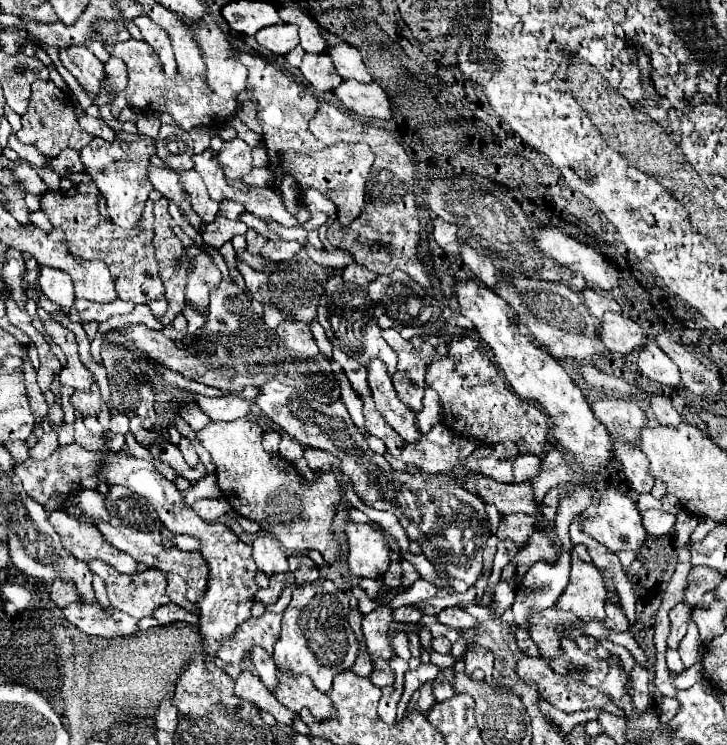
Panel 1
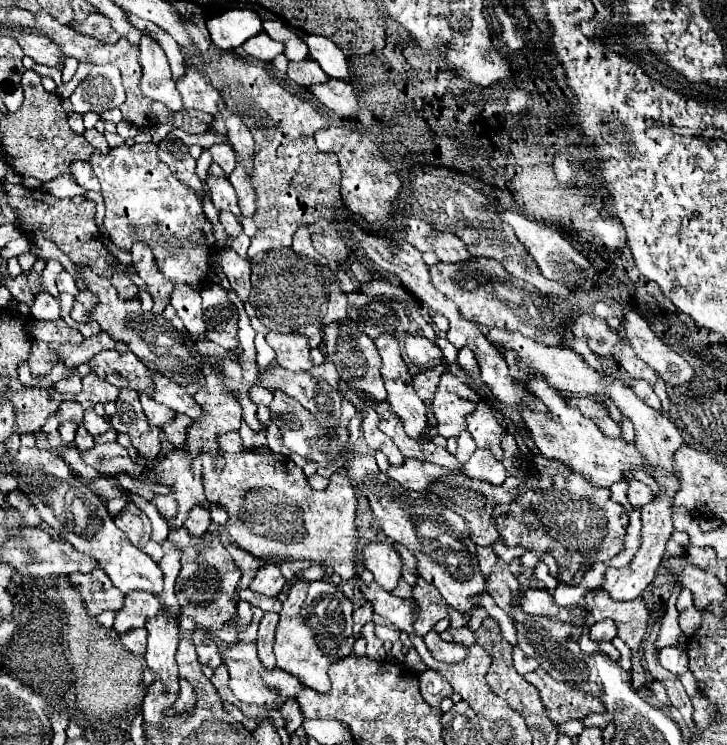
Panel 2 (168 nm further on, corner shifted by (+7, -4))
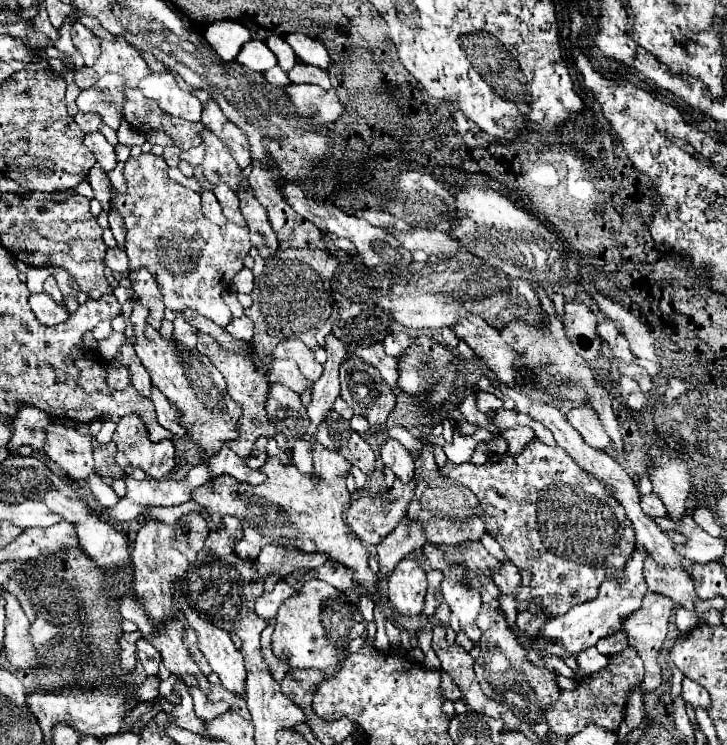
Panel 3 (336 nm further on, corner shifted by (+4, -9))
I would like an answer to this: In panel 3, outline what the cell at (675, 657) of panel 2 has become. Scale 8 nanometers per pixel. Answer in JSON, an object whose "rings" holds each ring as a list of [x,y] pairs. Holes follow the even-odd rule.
{"rings":[[[683,676],[681,686],[683,686],[681,696],[683,696],[683,700],[685,700],[685,702],[689,702],[689,704],[691,704],[691,706],[695,706],[695,708],[697,708],[697,706],[701,706],[701,708],[707,708],[707,706],[709,706],[707,692],[705,692],[699,684],[695,684],[691,678]]]}

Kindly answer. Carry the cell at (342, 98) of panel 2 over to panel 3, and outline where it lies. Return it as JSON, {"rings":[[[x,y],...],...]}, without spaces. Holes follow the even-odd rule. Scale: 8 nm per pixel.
{"rings":[[[289,84],[285,86],[285,92],[301,116],[311,116],[317,122],[335,122],[343,114],[335,88],[323,90],[315,84]]]}

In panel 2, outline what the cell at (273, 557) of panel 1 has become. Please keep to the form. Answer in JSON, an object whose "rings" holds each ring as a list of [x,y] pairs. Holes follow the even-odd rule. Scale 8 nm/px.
{"rings":[[[264,565],[256,573],[254,581],[250,583],[250,589],[254,593],[262,593],[266,597],[278,597],[286,585],[286,579],[280,573],[280,567],[276,565]]]}

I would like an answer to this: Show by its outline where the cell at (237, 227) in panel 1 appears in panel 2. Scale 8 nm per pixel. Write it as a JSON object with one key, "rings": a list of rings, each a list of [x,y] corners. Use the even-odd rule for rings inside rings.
{"rings":[[[244,233],[233,239],[232,248],[244,259],[248,259],[247,249],[250,245],[250,238]]]}

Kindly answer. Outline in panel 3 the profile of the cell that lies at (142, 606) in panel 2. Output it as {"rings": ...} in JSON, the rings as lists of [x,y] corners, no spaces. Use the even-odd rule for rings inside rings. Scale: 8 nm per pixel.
{"rings":[[[139,630],[121,636],[121,666],[123,666],[125,670],[133,670],[133,668],[135,668],[135,662],[137,662],[135,642],[137,642],[139,638],[141,638],[141,632],[139,632]]]}

